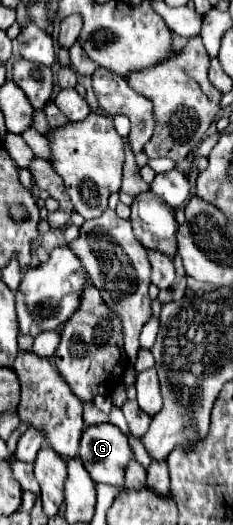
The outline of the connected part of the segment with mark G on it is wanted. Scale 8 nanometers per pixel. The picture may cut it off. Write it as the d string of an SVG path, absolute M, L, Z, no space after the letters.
M100 423L84 429L78 457L96 483L124 487L124 467L134 455L128 437L116 425Z

